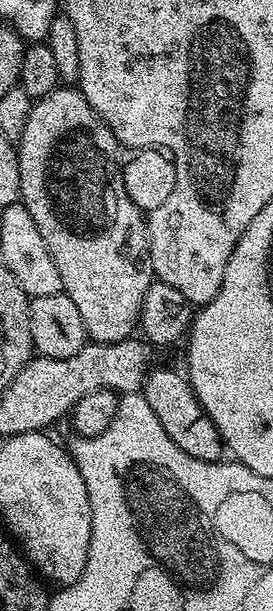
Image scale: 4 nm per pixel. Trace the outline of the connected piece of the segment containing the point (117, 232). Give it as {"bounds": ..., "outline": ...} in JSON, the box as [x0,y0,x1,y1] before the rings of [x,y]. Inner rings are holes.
{"bounds":[18,87,154,345],"outline":[[[57,87],[46,95],[35,98],[32,102],[30,119],[26,119],[26,128],[22,131],[18,142],[20,154],[18,155],[18,171],[22,171],[22,187],[20,188],[20,201],[34,215],[34,223],[38,223],[38,231],[42,231],[42,239],[46,239],[46,247],[54,259],[54,267],[58,267],[58,275],[62,275],[63,293],[74,299],[74,307],[78,307],[78,315],[82,315],[84,330],[88,332],[93,342],[109,345],[115,341],[124,341],[133,336],[140,320],[140,308],[146,291],[152,286],[154,274],[152,262],[148,259],[148,222],[142,210],[136,206],[127,195],[123,187],[122,146],[120,140],[106,127],[106,123],[86,103],[83,93],[76,87]]]}

